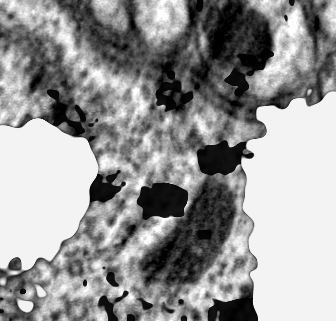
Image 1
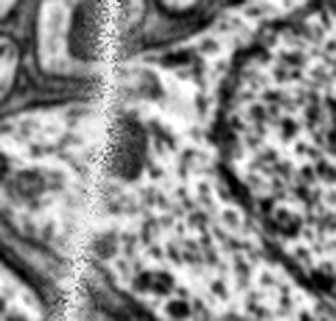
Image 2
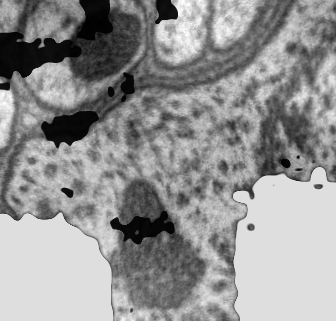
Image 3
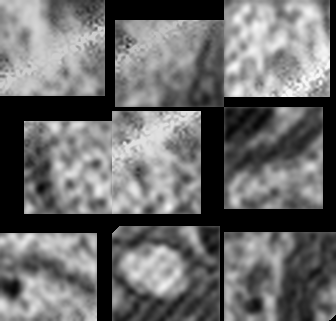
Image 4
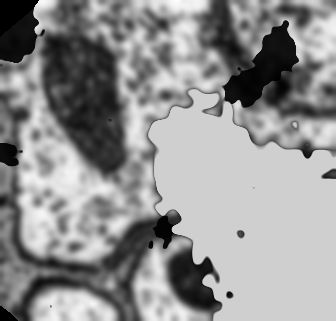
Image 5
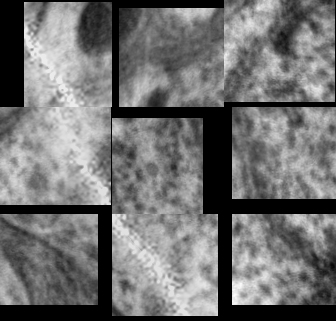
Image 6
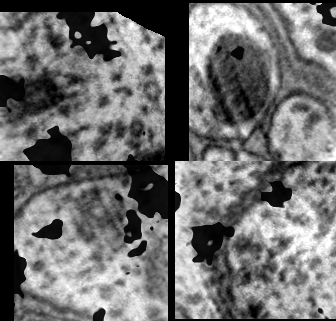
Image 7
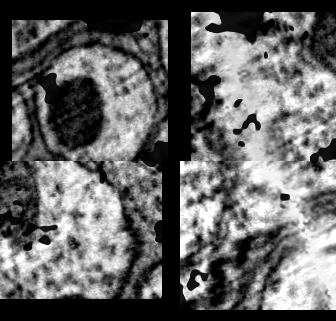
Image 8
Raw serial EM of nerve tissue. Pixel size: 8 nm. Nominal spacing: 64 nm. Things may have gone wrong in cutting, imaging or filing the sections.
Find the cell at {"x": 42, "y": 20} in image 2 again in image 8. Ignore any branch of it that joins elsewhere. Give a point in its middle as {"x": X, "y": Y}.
{"x": 94, "y": 105}

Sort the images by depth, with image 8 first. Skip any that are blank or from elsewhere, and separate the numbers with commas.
8, 5, 3, 1, 7, 6, 4, 2

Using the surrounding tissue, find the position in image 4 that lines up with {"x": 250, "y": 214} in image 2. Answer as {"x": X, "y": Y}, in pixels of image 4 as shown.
{"x": 50, "y": 167}

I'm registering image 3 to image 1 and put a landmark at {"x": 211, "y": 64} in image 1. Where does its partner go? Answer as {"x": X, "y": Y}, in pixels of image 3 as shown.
{"x": 125, "y": 66}

